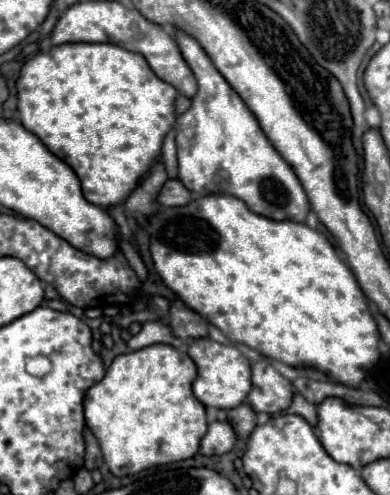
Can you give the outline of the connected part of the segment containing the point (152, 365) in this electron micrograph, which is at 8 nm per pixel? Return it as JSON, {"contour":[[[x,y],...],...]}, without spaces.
{"contour":[[[154,344],[136,352],[120,354],[114,358],[106,376],[96,382],[84,398],[84,416],[88,406],[88,428],[96,436],[104,462],[116,476],[130,476],[140,470],[192,458],[198,452],[200,436],[204,436],[208,422],[204,404],[192,394],[192,380],[196,378],[196,364],[186,352],[168,344]]]}

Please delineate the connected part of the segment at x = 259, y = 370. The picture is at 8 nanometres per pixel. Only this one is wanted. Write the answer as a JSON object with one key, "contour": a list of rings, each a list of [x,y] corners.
{"contour":[[[268,360],[252,362],[252,390],[246,402],[254,408],[254,412],[278,414],[288,410],[292,402],[292,384],[272,368]]]}

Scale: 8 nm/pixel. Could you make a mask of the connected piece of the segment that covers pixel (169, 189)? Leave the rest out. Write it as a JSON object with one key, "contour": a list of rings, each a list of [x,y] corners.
{"contour":[[[168,180],[158,196],[158,202],[162,206],[186,206],[192,200],[192,192],[184,188],[180,180]]]}

